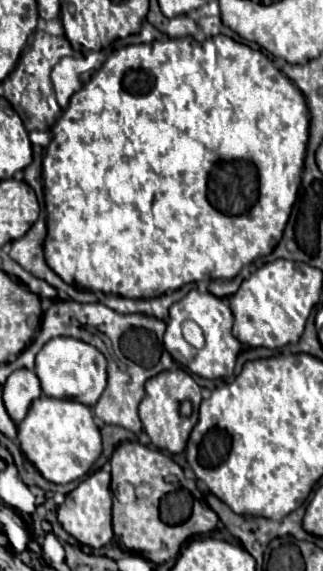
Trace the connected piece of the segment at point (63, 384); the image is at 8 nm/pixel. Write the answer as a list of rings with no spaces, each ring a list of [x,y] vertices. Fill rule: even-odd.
[[[74,337],[50,339],[36,355],[36,375],[48,397],[74,399],[88,407],[96,405],[106,387],[106,357],[90,343]]]

